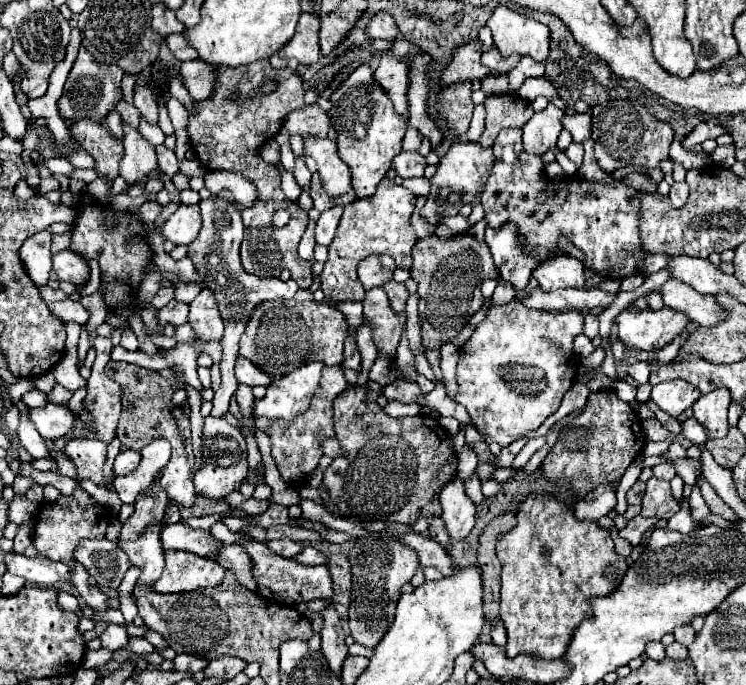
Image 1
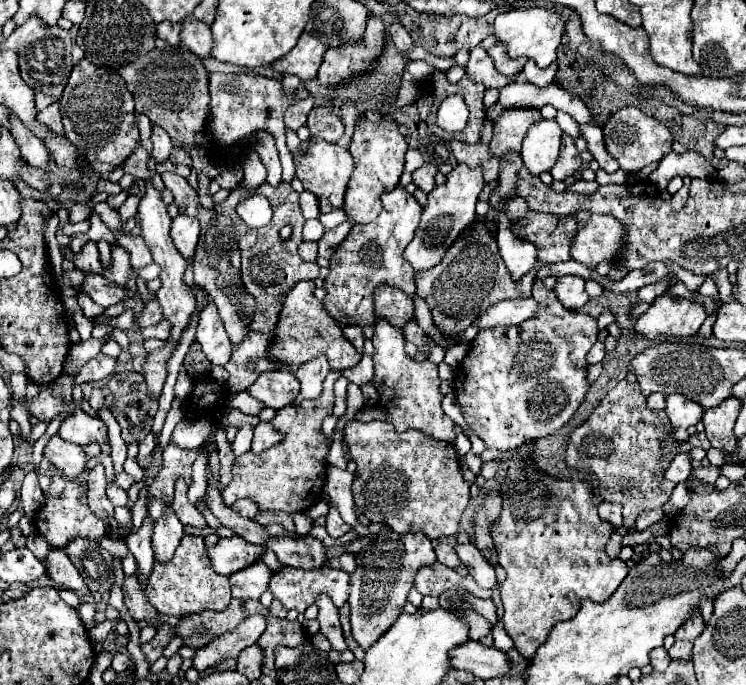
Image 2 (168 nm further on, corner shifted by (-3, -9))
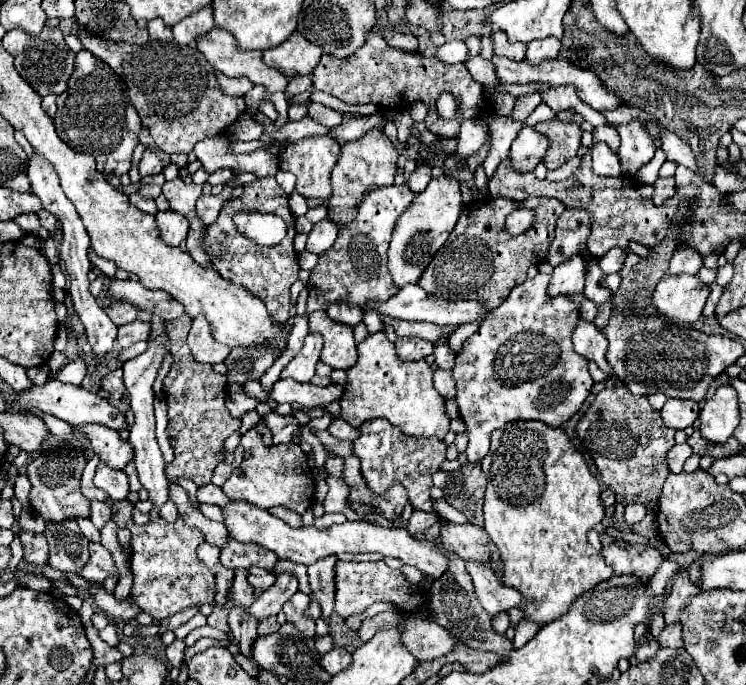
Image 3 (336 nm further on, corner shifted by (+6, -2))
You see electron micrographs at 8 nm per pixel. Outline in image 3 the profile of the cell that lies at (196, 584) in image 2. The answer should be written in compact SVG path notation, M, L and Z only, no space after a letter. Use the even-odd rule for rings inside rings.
M177 517L175 523L157 519L149 521L147 525L135 525L129 521L125 527L131 531L131 597L145 613L161 621L185 607L213 603L217 593L215 575L197 557L197 547L205 541L199 529L187 527L181 517Z

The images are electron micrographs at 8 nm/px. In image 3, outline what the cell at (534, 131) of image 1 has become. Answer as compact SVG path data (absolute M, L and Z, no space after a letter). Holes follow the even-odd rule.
M525 125L511 145L511 153L509 153L511 167L519 173L533 171L535 165L543 159L547 145L549 145L549 141L545 139L545 135L533 131L531 127Z

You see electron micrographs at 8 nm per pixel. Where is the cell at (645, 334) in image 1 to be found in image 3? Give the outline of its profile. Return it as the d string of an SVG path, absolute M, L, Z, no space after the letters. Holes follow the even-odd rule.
M665 275L653 293L653 305L669 321L695 323L709 293L709 285L697 275Z

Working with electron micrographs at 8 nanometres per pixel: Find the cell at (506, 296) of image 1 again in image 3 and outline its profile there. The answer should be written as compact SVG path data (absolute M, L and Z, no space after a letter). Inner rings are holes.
M437 343L433 355L435 355L435 363L439 369L453 369L455 367L455 353L447 345Z

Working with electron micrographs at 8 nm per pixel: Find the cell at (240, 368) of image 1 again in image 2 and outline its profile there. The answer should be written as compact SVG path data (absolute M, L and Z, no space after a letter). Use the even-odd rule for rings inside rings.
M280 368L272 374L260 374L260 378L256 378L256 382L252 382L252 386L248 388L248 394L264 402L266 406L280 410L296 398L298 390L300 384L296 376L288 368Z

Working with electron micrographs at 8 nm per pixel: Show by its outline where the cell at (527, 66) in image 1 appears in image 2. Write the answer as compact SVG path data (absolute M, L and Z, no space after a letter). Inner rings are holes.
M528 60L526 66L524 66L524 70L522 70L522 78L528 80L530 84L540 86L540 88L552 84L554 82L554 76L556 76L556 62L552 62L552 66L548 66L548 68L542 70L532 60Z

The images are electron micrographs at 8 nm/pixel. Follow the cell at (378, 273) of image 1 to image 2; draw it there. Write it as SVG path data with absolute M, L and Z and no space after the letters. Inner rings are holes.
M376 286L376 294L372 298L376 316L388 318L398 328L402 328L406 318L414 316L412 300L408 294L402 294L402 290L396 290L396 286Z

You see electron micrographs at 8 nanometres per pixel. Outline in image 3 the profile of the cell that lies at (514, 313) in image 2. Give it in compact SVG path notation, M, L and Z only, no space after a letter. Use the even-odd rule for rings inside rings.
M407 285L407 287L399 289L397 295L387 299L387 303L367 303L367 307L363 307L363 309L365 311L377 311L377 313L393 317L393 319L431 321L431 323L437 323L437 325L465 325L465 323L471 323L471 321L477 321L477 319L485 319L485 315L489 313L477 301L447 301L447 299L439 299L439 297L429 295L427 291L423 291L419 285Z

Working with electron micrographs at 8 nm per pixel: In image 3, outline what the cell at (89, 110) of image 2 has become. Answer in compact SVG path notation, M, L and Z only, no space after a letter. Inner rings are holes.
M83 49L75 57L75 71L67 91L57 97L55 129L71 149L93 155L97 169L103 175L121 177L131 169L131 153L139 143L141 119L129 101L123 79L119 79L119 75L115 75L107 63Z

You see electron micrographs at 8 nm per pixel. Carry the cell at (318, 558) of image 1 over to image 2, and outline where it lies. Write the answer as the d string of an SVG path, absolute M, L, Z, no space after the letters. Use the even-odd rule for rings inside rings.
M342 554L342 556L326 562L326 566L328 566L328 568L338 568L338 570L344 570L344 572L350 574L350 572L354 572L354 568L356 568L356 560L354 560L352 554Z

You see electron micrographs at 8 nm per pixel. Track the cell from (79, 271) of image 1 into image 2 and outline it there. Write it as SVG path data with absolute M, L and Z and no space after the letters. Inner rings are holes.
M92 272L84 276L84 282L80 286L80 292L88 294L102 308L108 308L112 304L118 304L120 300L124 300L128 296L128 290L124 290L118 284L106 280L104 276L92 274Z

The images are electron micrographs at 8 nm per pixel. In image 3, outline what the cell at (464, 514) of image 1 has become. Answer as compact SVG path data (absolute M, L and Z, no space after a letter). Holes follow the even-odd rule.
M467 563L467 569L473 577L477 599L489 615L497 615L499 611L509 611L513 607L519 607L523 601L527 601L523 599L523 595L519 595L519 591L503 585L497 573L489 565Z

